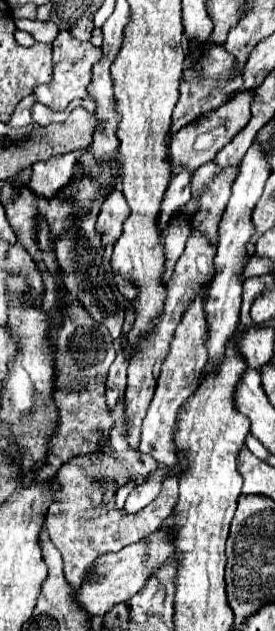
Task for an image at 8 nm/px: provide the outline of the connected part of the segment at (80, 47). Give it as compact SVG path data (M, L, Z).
M61 30L53 40L53 78L47 84L35 88L37 102L51 110L65 110L73 98L87 98L87 84L91 82L91 66L99 60L99 48L91 42L75 40L67 30Z

